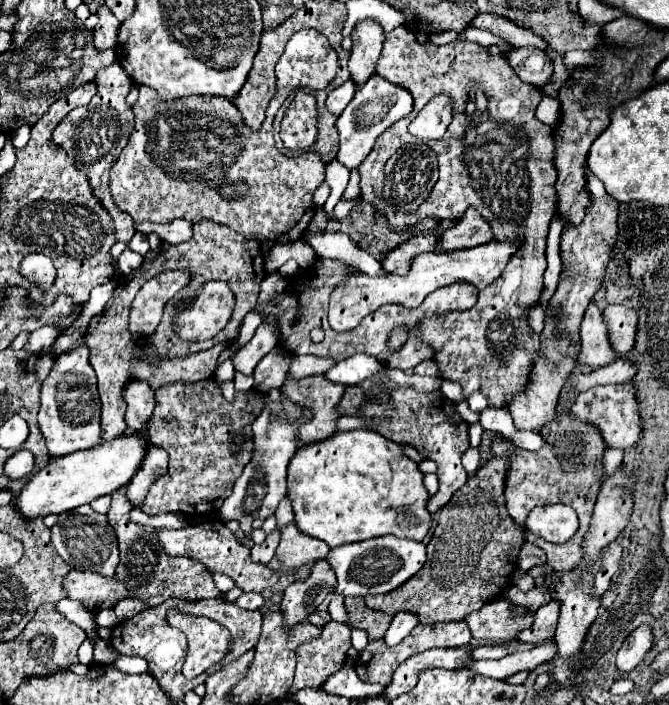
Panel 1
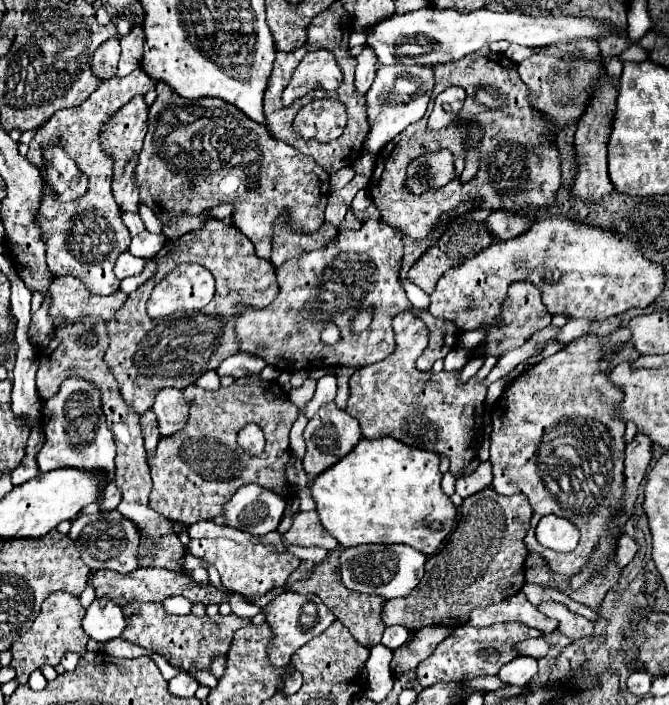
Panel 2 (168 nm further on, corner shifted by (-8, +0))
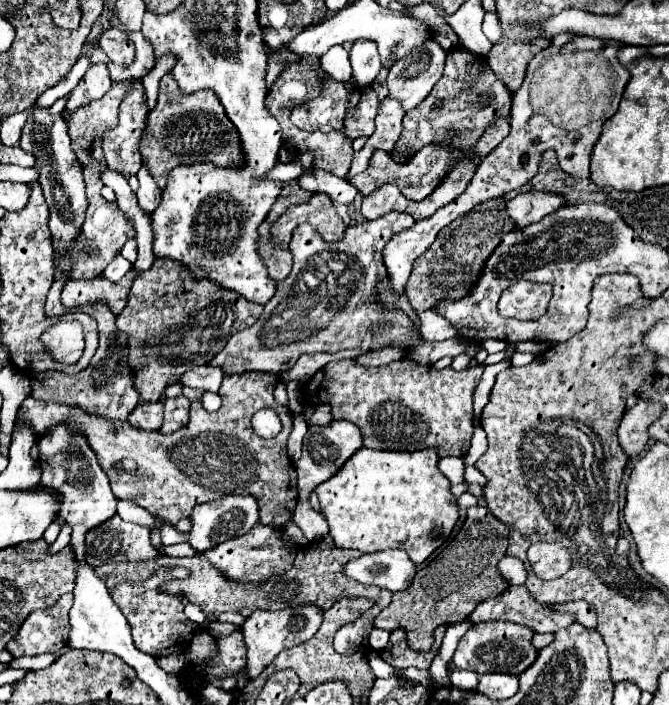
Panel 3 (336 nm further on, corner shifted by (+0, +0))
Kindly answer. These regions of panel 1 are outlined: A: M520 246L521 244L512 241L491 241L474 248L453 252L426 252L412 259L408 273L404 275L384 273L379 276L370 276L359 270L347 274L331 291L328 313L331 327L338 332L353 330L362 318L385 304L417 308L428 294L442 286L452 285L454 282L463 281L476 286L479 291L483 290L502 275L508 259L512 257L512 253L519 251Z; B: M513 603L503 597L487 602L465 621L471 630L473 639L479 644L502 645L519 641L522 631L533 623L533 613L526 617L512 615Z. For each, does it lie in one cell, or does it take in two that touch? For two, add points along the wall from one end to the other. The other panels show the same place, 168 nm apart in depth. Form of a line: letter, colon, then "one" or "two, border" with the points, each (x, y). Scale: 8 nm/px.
A: one
B: one

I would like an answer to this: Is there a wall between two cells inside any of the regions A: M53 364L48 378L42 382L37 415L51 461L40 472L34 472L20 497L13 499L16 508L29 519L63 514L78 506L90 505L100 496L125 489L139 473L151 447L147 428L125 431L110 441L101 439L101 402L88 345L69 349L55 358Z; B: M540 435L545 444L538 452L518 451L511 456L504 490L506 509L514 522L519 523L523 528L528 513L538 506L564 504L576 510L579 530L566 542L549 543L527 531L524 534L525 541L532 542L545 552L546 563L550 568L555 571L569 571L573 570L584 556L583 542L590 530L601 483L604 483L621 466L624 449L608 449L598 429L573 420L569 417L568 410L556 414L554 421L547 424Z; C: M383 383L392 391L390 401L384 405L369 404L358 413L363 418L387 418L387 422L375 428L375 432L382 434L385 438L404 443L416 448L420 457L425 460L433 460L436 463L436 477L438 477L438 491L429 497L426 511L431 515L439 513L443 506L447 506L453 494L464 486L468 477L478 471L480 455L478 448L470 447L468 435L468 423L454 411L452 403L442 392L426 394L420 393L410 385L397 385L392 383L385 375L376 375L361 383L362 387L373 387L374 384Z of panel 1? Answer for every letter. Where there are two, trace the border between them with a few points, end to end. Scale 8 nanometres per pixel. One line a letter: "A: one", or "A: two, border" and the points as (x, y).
A: two, border (103, 441), (91, 447), (51, 457)
B: two, border (607, 448), (601, 457), (602, 472), (599, 479), (601, 482)
C: two, border (469, 447), (460, 455), (460, 463), (469, 476)

